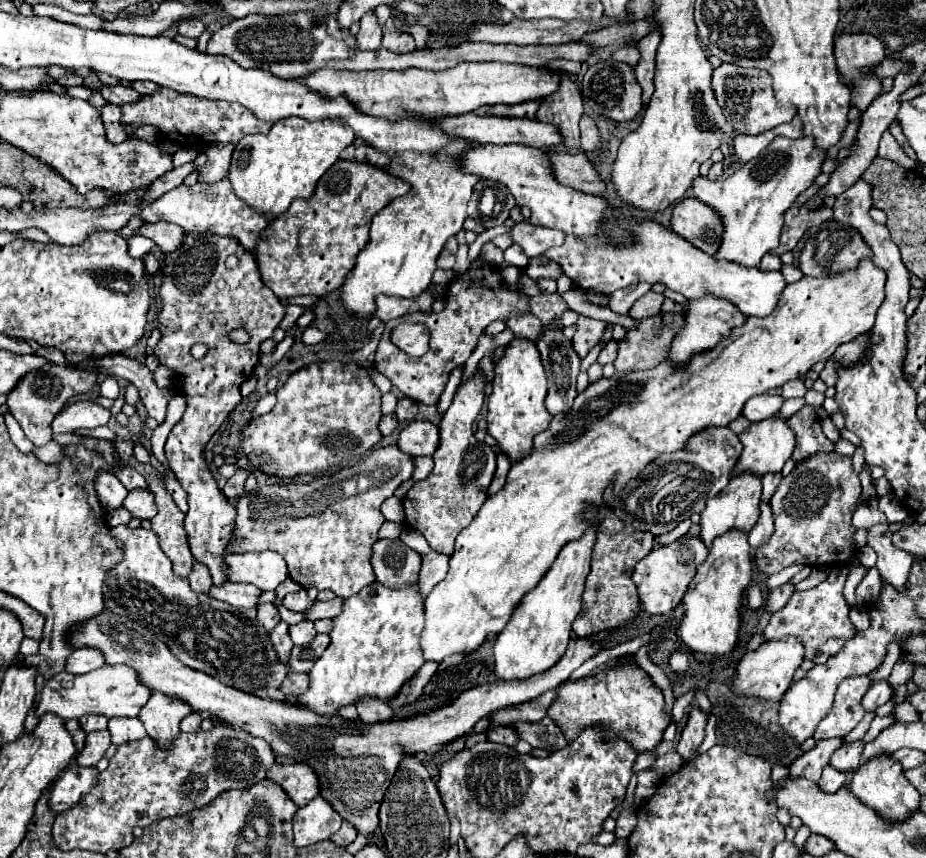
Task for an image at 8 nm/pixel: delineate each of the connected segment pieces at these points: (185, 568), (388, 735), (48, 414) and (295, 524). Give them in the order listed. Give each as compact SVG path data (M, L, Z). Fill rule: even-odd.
M152 475L148 483L148 491L154 495L154 503L158 507L158 513L152 519L152 529L158 535L160 547L170 557L174 573L186 577L192 571L194 557L188 547L186 531L184 531L184 513L176 507L170 493L164 489L164 483L160 477Z
M104 609L100 617L92 617L88 625L80 625L80 629L72 633L72 645L76 645L76 649L100 649L106 665L128 665L136 669L138 677L150 689L182 699L194 711L208 713L232 727L240 727L254 737L264 739L278 755L292 755L298 763L308 763L318 773L320 795L340 813L340 817L344 817L358 829L358 833L364 835L372 835L378 827L380 803L404 755L416 755L424 749L428 749L428 753L434 753L440 745L468 735L482 717L504 707L532 701L548 689L556 689L560 681L566 681L574 669L578 669L588 657L600 651L600 645L596 641L572 639L564 657L560 657L560 661L548 669L548 673L540 673L540 677L528 677L528 681L494 681L478 685L460 693L460 697L450 705L434 709L430 713L418 713L414 719L392 717L388 721L364 723L360 719L348 721L340 715L320 717L318 713L312 713L304 707L260 699L228 687L206 673L188 669L152 631L132 621L130 617L108 613L108 609Z
M48 363L44 365L44 369L36 369L36 373L26 373L20 379L20 385L16 385L16 389L12 389L12 393L8 393L6 405L10 409L10 413L14 415L14 419L20 423L20 427L24 429L26 437L36 445L46 445L52 439L52 421L54 417L60 413L60 409L76 395L84 395L90 393L94 389L98 381L98 375L94 371L84 371L78 367L70 367L70 365L56 365L56 363Z
M396 445L372 449L354 467L340 469L330 477L318 477L312 483L268 485L238 499L234 531L228 541L228 553L276 551L288 563L290 577L304 589L330 589L338 597L352 597L374 581L370 565L372 545L378 529L386 521L380 513L384 499L392 497L396 487L412 477L412 457ZM344 479L368 479L368 487L344 499L340 485ZM264 547L264 549L256 549Z

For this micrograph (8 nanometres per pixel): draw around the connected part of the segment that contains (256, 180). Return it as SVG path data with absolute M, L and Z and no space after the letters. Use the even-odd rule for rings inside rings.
M288 117L276 121L266 135L248 135L236 145L228 179L242 201L266 217L278 217L290 207L292 199L312 197L318 179L354 139L356 135L342 121L310 123L300 117Z

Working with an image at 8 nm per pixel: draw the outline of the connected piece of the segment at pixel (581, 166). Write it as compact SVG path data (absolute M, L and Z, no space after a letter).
M548 153L548 157L560 185L568 185L576 191L592 195L604 193L604 181L598 177L584 153Z

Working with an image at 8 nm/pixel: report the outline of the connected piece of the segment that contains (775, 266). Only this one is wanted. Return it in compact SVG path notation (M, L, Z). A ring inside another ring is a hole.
M767 253L762 258L759 267L764 271L778 271L782 265L783 263L779 256Z

